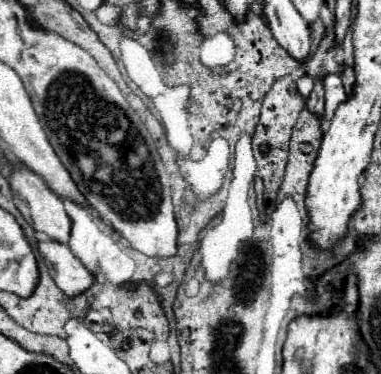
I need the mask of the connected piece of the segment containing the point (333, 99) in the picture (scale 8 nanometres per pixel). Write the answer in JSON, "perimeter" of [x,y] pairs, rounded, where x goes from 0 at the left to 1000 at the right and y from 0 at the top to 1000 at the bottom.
{"perimeter":[[[853,201],[843,211],[848,222],[848,238],[853,238],[853,307],[848,318],[869,318],[879,291],[911,270],[911,254],[906,254],[906,238],[900,238],[900,222],[895,222],[895,206],[890,201]]]}

